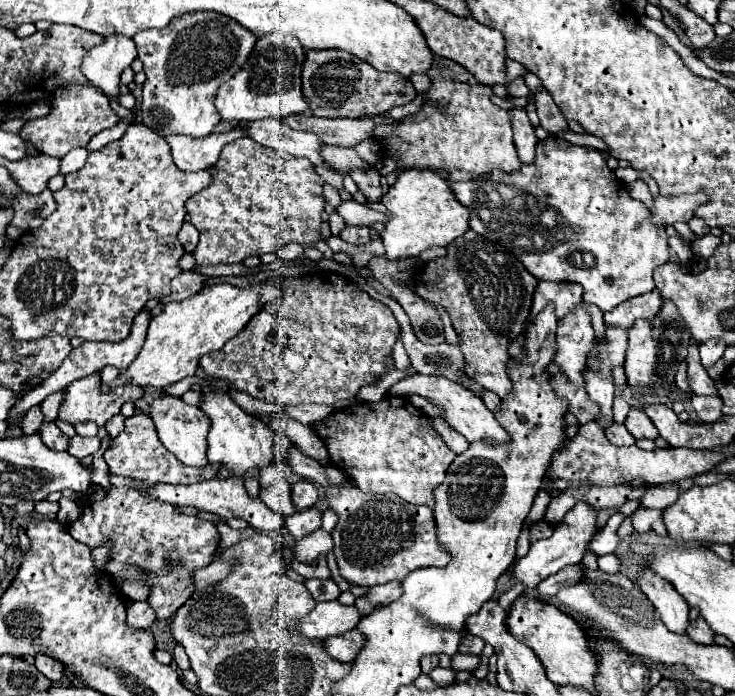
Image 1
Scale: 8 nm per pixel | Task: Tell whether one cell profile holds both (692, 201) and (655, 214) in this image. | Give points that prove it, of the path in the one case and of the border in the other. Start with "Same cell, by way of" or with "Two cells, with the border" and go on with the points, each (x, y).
Same cell, by way of (676, 206)

